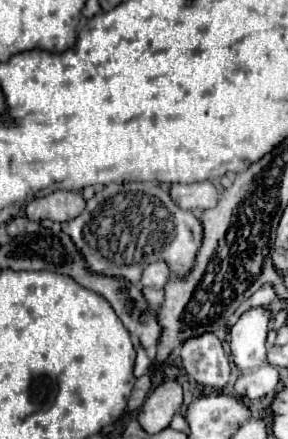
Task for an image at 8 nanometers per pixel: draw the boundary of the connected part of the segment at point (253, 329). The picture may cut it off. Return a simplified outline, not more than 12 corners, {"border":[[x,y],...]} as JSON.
{"border":[[247,309],[231,329],[241,371],[267,359],[271,309]]}

